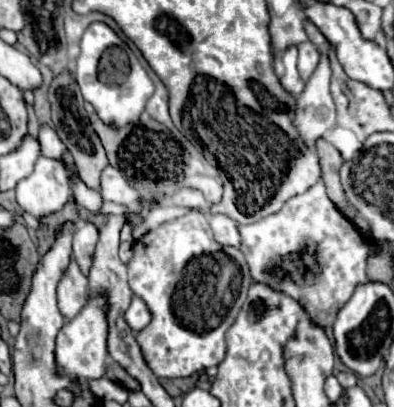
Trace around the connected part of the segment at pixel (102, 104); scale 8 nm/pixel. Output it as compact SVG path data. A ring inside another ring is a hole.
M93 22L93 24L85 30L85 34L83 34L83 38L81 38L81 52L79 52L79 56L77 56L77 72L75 72L75 78L77 78L77 84L79 84L79 88L81 88L83 98L85 98L87 102L91 102L93 108L95 108L95 112L99 114L99 118L101 118L105 124L113 126L113 128L121 128L121 126L125 126L125 124L129 124L129 122L139 120L139 116L141 116L141 112L143 112L143 108L145 108L147 98L153 94L153 82L151 82L149 74L145 72L145 68L139 64L137 56L135 56L135 54L131 52L131 48L129 48L107 24L103 24L103 22ZM109 46L123 46L125 52L129 54L131 74L127 74L127 80L125 80L123 84L119 84L119 86L107 86L107 84L103 84L103 82L99 80L97 64L99 64L99 60L101 60L101 54L103 54Z

